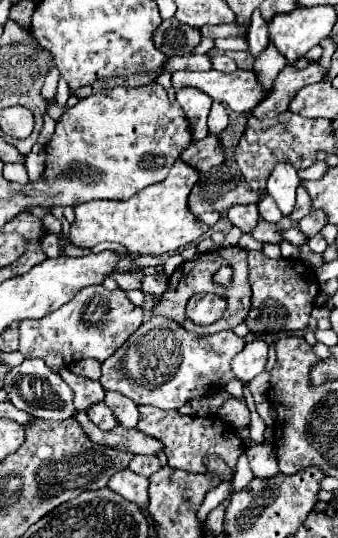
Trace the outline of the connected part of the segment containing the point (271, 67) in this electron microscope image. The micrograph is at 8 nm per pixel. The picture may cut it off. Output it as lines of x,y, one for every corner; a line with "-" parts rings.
268,42
268,46
264,48
264,52
260,52
260,56
256,56
254,62
254,70
258,74
258,80
262,86
270,88
274,78
278,76
278,72
286,66
288,62
284,60
284,56
276,50
276,46
272,42

